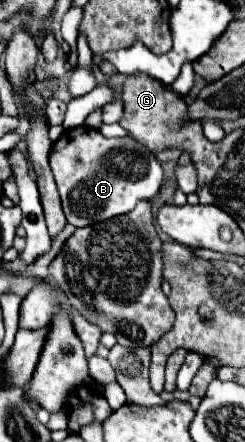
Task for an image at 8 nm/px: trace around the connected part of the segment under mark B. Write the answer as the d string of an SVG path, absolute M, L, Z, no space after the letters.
M88 126L64 130L50 150L50 166L66 220L76 228L126 214L140 200L154 198L164 184L162 164L136 138L106 138Z

